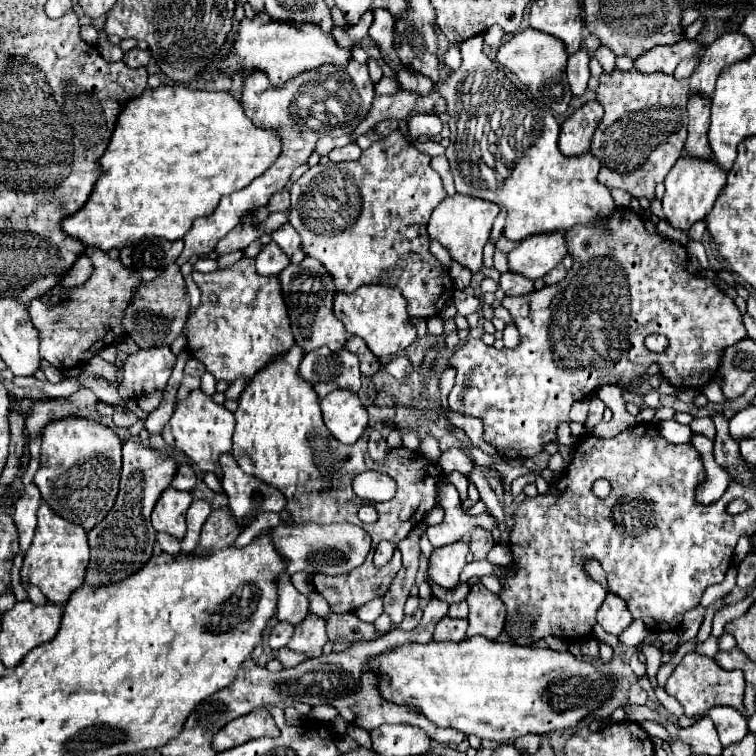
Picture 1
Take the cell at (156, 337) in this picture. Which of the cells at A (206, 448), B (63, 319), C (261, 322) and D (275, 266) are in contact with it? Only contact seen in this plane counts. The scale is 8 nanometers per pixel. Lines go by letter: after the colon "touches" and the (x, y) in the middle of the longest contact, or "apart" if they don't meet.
A: apart
B: touches (127, 306)
C: touches (185, 324)
D: apart

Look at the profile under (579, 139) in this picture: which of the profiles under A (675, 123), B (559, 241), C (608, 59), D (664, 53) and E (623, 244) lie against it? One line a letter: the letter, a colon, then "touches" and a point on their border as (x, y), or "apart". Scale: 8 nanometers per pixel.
A: touches (598, 123)
B: apart
C: apart
D: apart
E: apart

